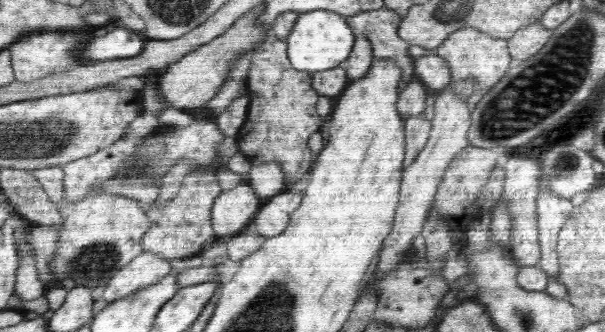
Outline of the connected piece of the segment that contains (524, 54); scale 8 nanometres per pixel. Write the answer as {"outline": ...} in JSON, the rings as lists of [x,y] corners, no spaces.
{"outline":[[[540,22],[522,26],[507,40],[507,47],[514,63],[526,60],[538,51],[550,40],[552,29],[546,29]]]}

